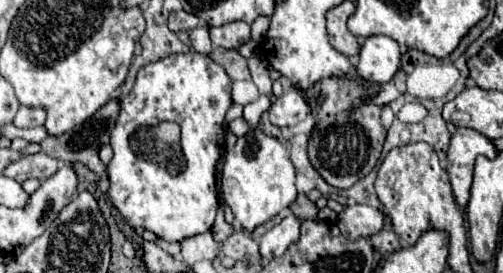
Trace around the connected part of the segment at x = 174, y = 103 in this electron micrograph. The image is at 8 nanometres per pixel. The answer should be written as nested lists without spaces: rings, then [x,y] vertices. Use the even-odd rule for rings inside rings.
[[[176,53],[160,61],[154,61],[138,71],[134,89],[122,99],[122,111],[110,135],[114,157],[108,163],[108,177],[110,177],[108,197],[132,227],[140,225],[156,233],[164,241],[182,241],[186,237],[204,233],[214,225],[214,215],[218,209],[218,195],[214,183],[216,163],[224,151],[226,141],[224,117],[230,105],[232,105],[232,79],[228,79],[224,67],[220,67],[206,55]],[[160,119],[176,119],[180,127],[170,121],[160,123]]]

